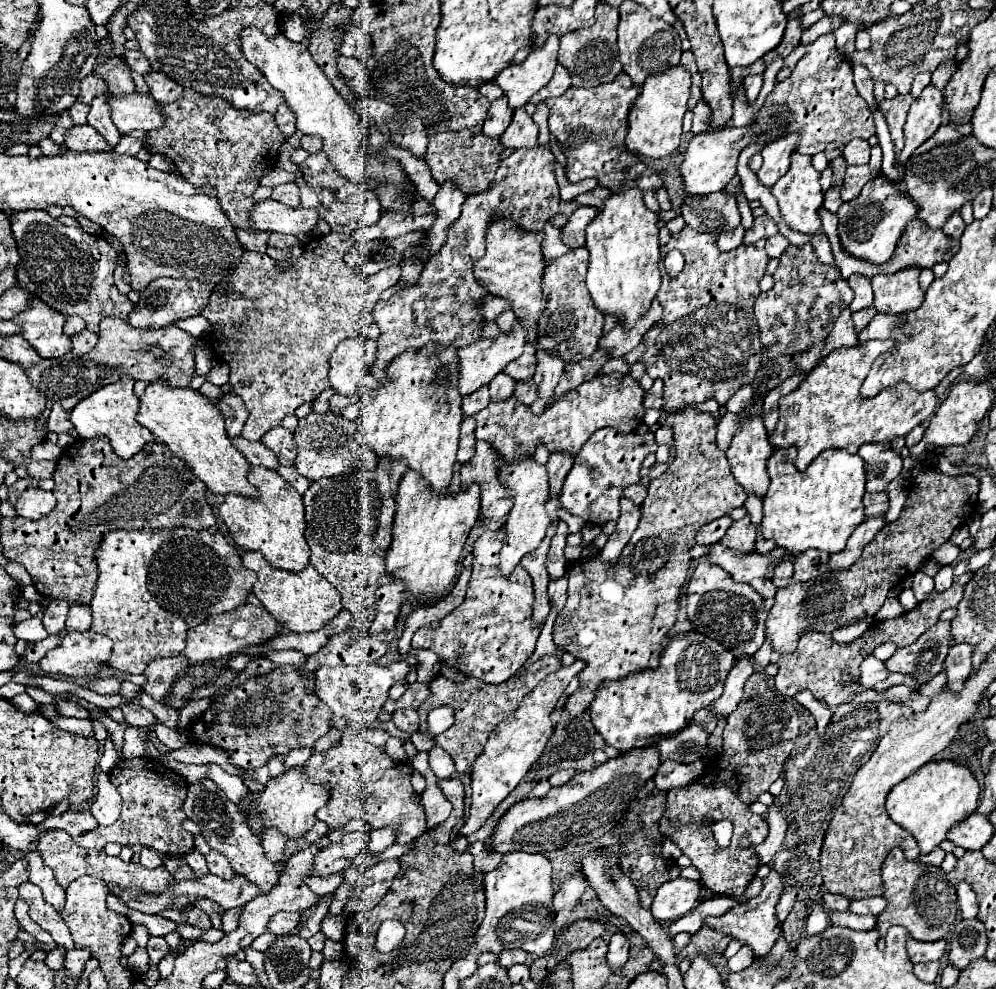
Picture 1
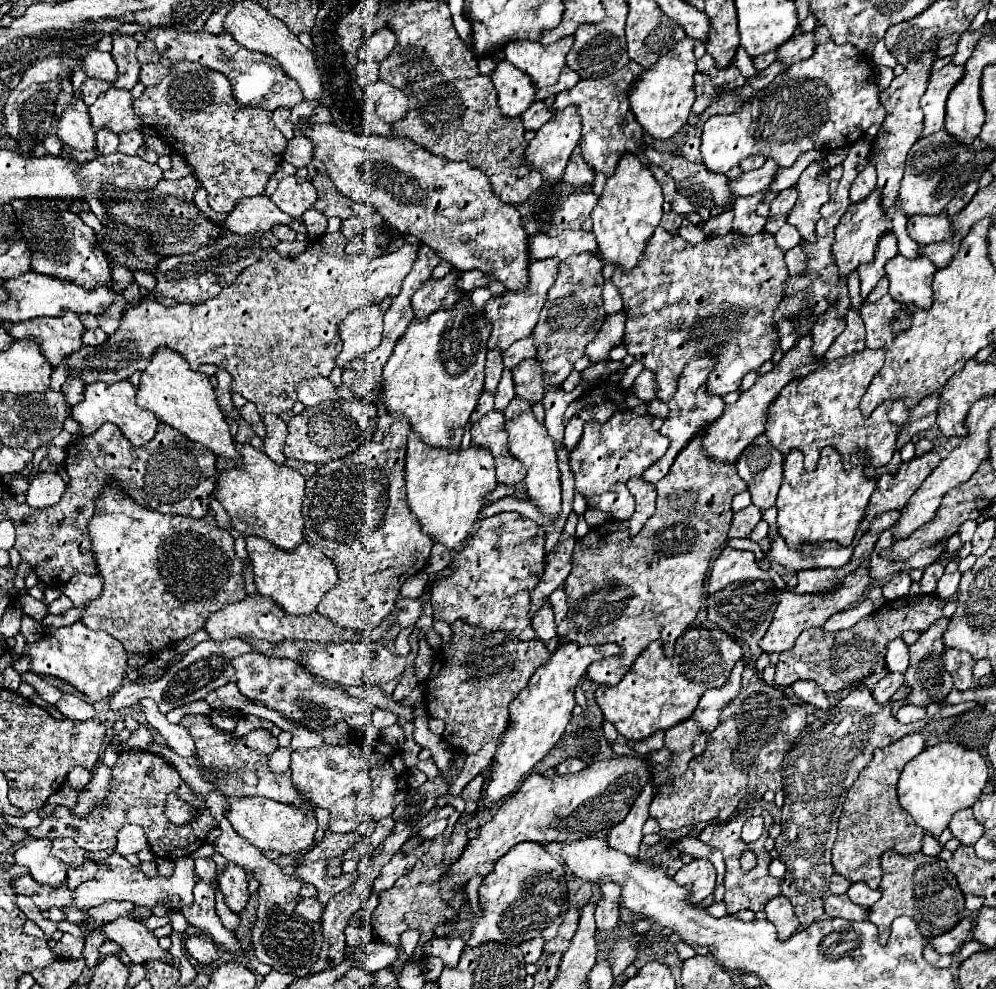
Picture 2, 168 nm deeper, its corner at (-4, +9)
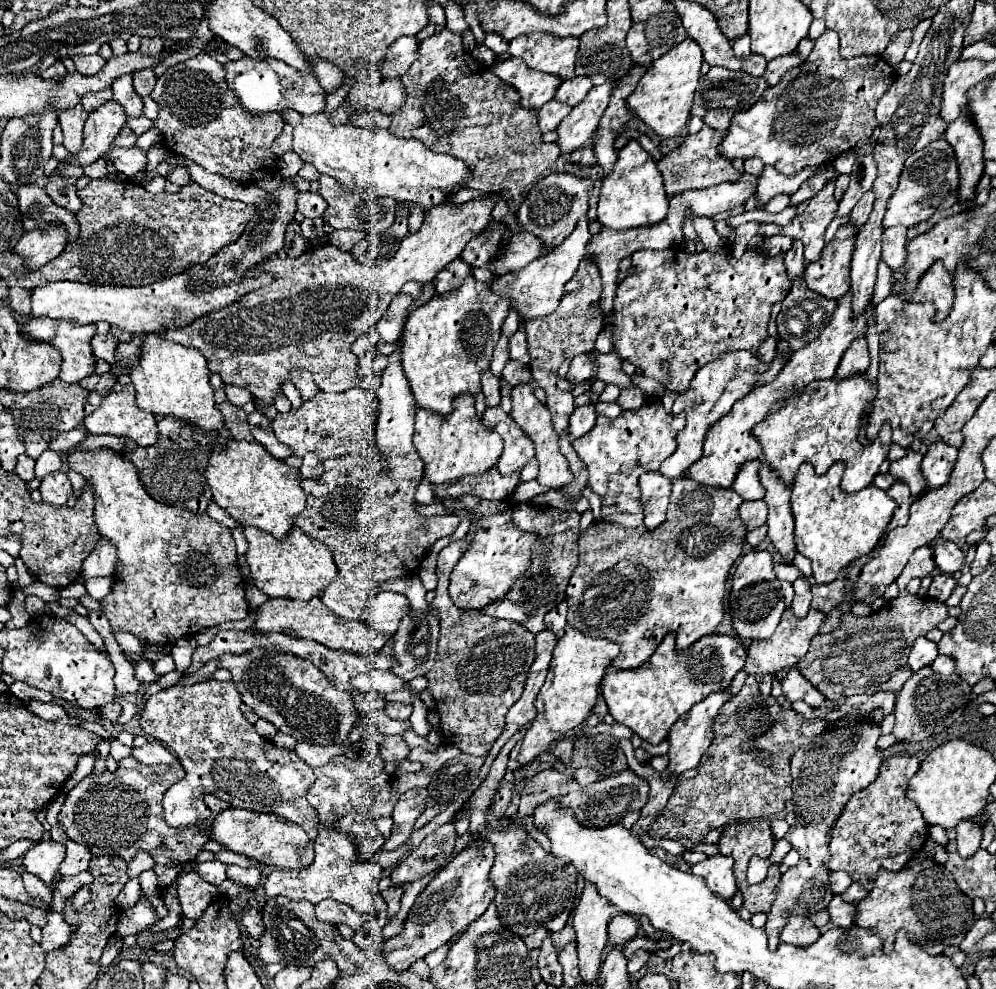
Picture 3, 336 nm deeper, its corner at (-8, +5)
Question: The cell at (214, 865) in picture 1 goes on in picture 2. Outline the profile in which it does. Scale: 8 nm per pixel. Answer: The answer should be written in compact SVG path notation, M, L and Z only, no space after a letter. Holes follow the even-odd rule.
M228 863L226 871L220 877L220 891L224 895L224 903L234 913L242 913L244 911L250 895L248 895L246 873L242 871L242 867L238 867L236 863Z

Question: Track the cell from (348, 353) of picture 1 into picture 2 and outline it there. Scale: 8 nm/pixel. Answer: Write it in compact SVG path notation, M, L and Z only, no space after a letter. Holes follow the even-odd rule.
M372 305L368 309L358 309L350 313L340 325L342 353L338 355L338 367L346 367L346 363L358 355L366 355L376 349L382 341L382 317L384 311L380 305Z

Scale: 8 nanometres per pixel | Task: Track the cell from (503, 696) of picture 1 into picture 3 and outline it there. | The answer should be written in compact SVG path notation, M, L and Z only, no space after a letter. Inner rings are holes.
M466 533L462 539L446 545L438 555L438 587L432 607L440 617L440 641L434 667L426 679L440 715L444 743L458 747L462 753L482 757L502 733L508 709L524 691L526 677L534 663L534 635L516 621L490 617L484 611L460 613L460 609L452 605L448 597L448 577L456 561L468 549L470 537L474 535Z

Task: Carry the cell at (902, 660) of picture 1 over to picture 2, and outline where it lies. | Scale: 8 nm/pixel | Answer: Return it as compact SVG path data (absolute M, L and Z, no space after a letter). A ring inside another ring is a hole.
M940 617L936 623L932 623L932 627L928 631L922 633L922 637L910 645L910 665L904 673L906 677L906 685L910 687L910 693L906 697L906 703L910 705L918 705L918 707L928 707L930 703L940 703L948 697L950 689L954 687L952 677L948 671L944 671L944 663L942 663L942 655L944 655L944 643L942 643L942 633L948 627L948 617Z

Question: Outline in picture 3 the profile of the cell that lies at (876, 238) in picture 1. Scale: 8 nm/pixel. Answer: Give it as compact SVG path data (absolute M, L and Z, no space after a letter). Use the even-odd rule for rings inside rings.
M852 221L836 231L822 257L806 267L804 281L808 289L824 293L824 297L830 299L840 299L848 291L848 269L854 255L856 237L858 231Z

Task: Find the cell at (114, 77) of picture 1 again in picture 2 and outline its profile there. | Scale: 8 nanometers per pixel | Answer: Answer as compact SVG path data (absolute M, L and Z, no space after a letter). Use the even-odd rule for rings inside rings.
M90 51L84 59L82 59L82 71L88 77L94 79L106 79L106 81L114 81L118 71L116 71L116 63L110 57L110 53L102 53L102 51Z

